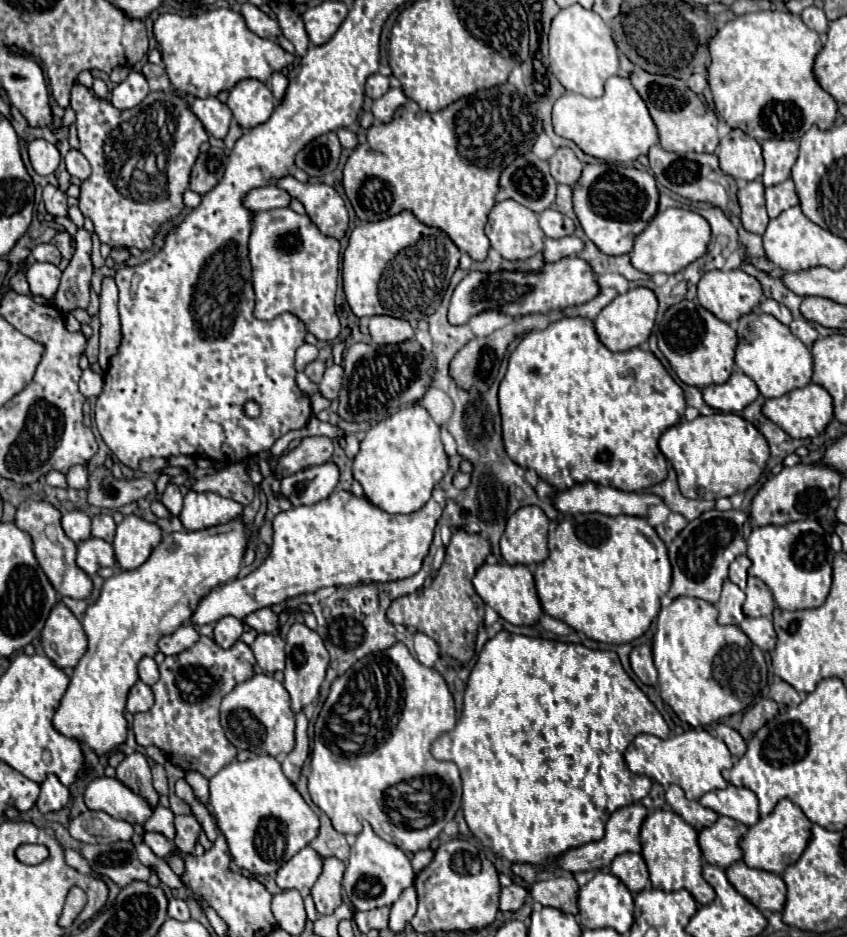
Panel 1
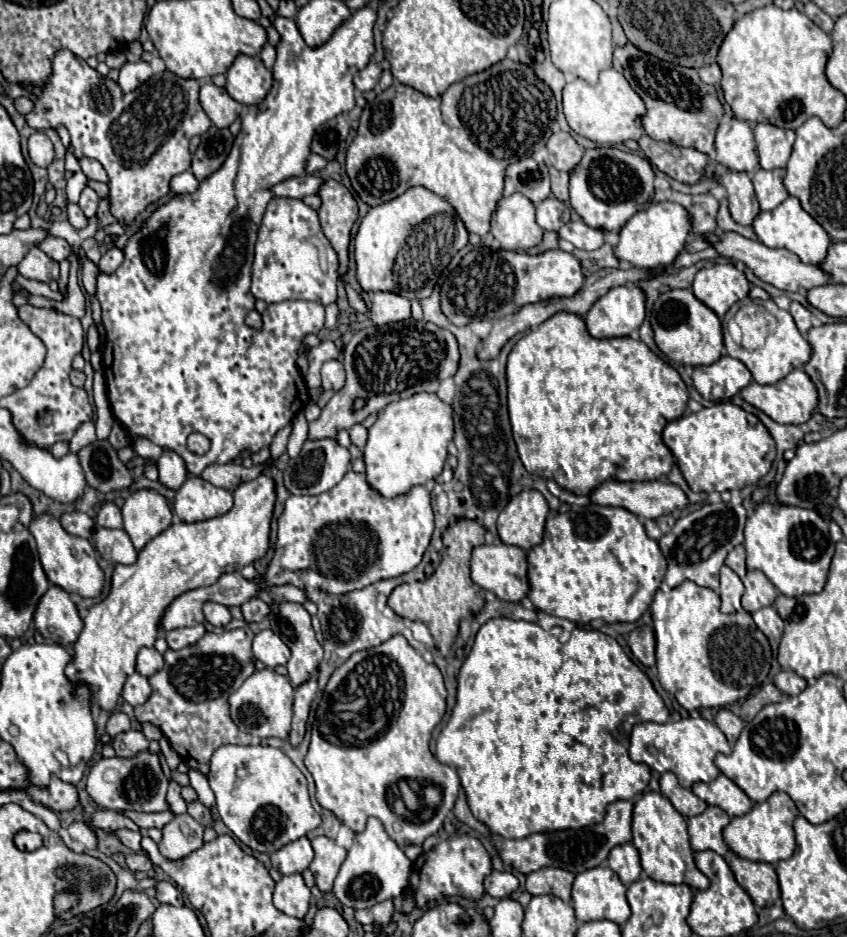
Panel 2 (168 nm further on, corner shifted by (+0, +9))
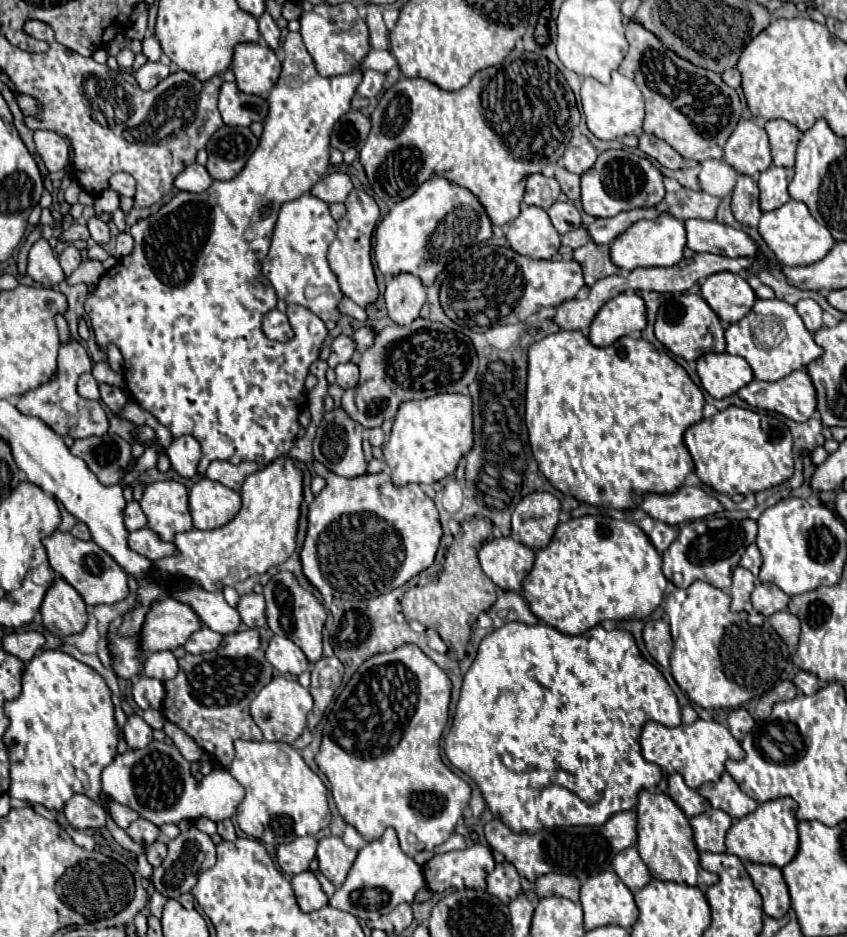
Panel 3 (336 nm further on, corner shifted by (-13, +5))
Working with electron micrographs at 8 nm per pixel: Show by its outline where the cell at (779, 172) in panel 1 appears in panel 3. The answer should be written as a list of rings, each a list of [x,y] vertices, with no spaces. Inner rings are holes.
[[[785,119],[767,121],[765,131],[767,131],[769,143],[771,143],[773,165],[777,165],[777,167],[793,167],[795,165],[797,143],[801,141],[803,133]]]

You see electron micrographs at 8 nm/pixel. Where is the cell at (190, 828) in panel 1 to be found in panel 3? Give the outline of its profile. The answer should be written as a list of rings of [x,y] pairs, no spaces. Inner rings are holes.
[[[193,825],[187,831],[183,831],[181,835],[177,835],[175,839],[171,839],[167,843],[167,849],[169,849],[169,853],[161,863],[161,871],[159,871],[159,867],[153,869],[153,885],[165,897],[177,899],[181,893],[187,893],[195,887],[195,883],[203,871],[207,871],[209,867],[215,865],[215,843],[211,841],[209,835],[205,835],[203,831],[199,831]]]

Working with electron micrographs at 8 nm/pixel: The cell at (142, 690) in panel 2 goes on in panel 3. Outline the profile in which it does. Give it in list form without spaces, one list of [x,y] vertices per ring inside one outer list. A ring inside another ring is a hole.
[[[141,675],[133,683],[133,699],[141,709],[161,709],[163,697],[165,697],[165,687],[163,681],[159,679]]]

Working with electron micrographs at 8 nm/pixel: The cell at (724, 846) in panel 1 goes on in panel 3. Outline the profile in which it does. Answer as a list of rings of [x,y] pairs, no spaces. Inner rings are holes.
[[[707,809],[705,813],[691,817],[693,837],[697,843],[699,837],[699,851],[711,851],[711,853],[725,853],[725,835],[729,827],[733,825],[733,819],[719,809]]]

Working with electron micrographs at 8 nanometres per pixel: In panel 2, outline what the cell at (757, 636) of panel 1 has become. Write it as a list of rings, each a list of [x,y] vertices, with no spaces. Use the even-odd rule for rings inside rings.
[[[764,607],[758,609],[756,613],[752,613],[756,627],[770,639],[770,643],[778,643],[784,631],[784,621],[782,617],[776,613],[774,607]]]

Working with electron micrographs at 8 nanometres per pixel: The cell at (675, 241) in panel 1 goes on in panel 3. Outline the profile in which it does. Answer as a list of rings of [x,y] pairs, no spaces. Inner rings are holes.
[[[665,211],[655,219],[633,223],[621,237],[617,237],[611,243],[611,257],[617,267],[627,271],[633,271],[637,267],[669,267],[683,261],[685,245],[687,245],[685,225]]]

